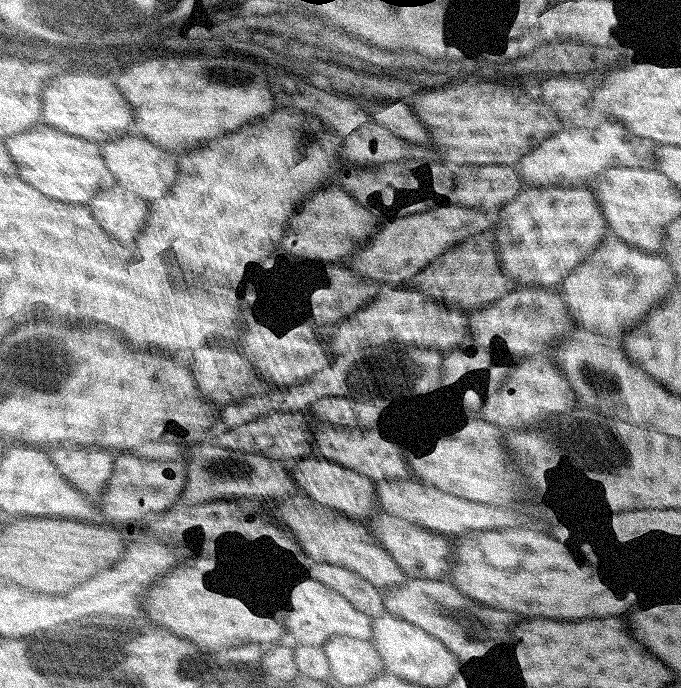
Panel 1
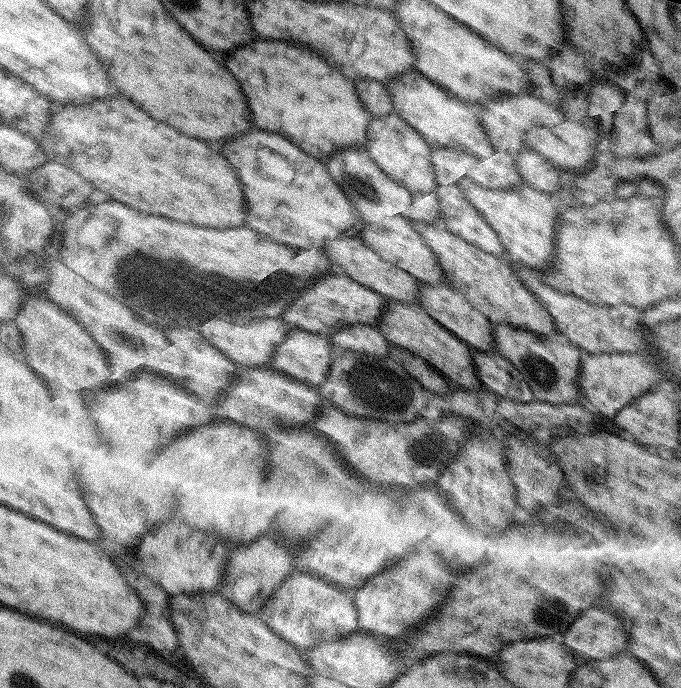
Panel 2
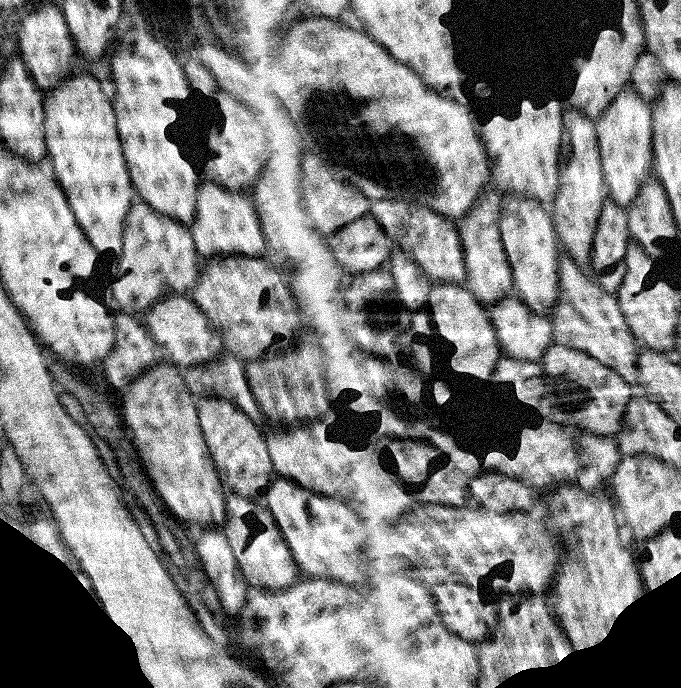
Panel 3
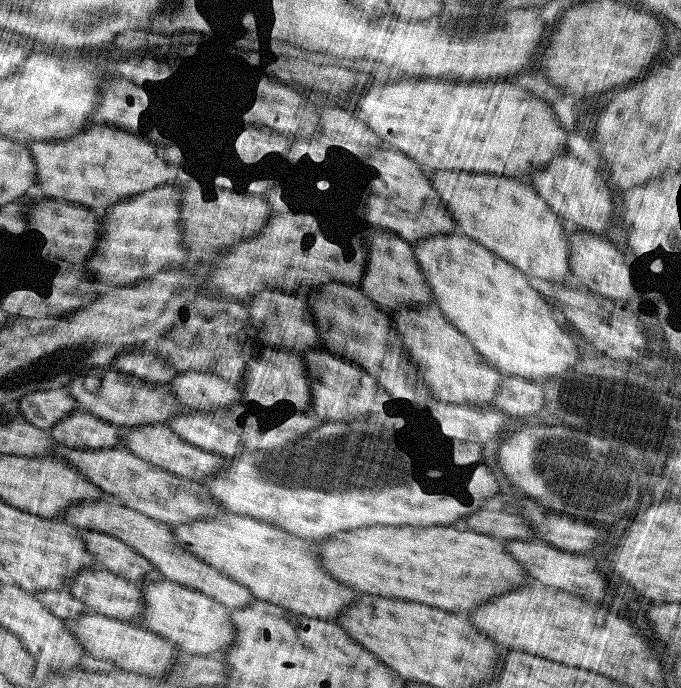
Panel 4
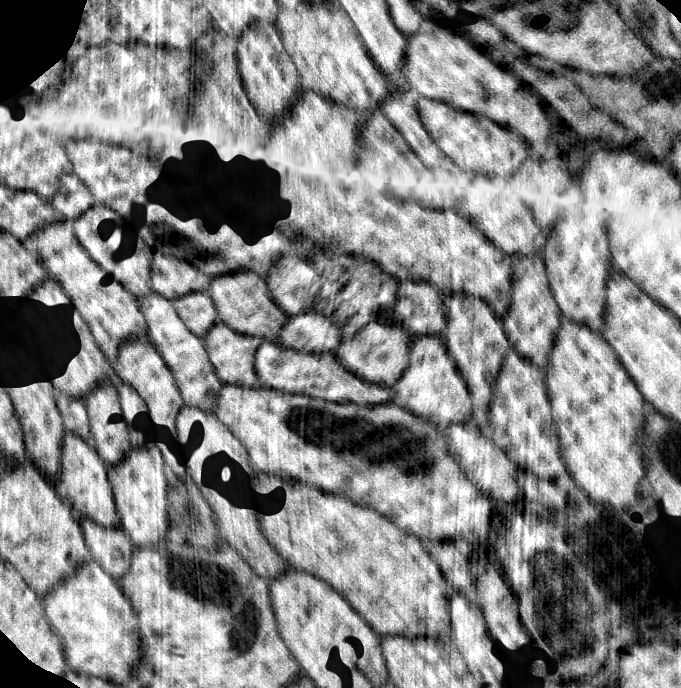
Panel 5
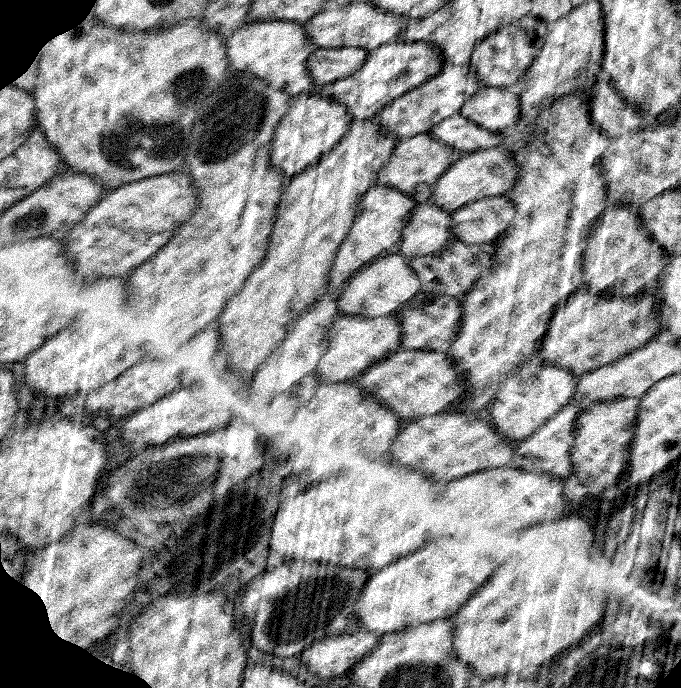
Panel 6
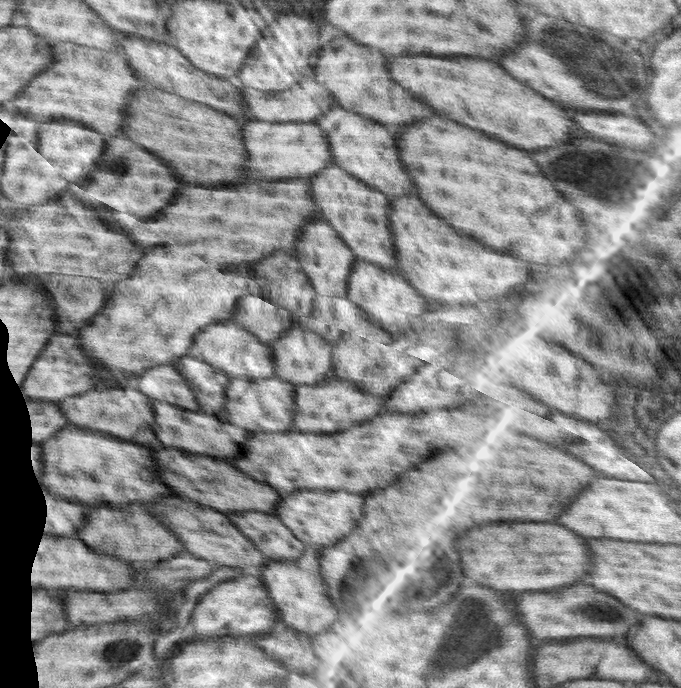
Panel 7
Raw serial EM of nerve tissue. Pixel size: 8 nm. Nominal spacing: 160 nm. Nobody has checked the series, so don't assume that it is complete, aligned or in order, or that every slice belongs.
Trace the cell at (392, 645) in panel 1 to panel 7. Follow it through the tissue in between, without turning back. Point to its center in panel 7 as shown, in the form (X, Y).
(300, 593)

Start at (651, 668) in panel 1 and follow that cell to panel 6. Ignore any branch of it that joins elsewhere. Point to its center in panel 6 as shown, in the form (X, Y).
(116, 106)

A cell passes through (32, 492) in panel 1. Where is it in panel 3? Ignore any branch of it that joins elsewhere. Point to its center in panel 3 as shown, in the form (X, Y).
(668, 563)

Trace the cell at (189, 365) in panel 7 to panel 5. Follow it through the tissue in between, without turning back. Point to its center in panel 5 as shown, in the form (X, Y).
(197, 313)

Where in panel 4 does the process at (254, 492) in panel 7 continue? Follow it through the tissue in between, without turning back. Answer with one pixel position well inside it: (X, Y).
(152, 538)

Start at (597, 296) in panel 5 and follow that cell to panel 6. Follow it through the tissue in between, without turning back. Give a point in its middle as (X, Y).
(502, 501)

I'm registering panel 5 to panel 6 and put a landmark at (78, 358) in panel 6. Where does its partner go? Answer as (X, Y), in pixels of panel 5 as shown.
(429, 673)

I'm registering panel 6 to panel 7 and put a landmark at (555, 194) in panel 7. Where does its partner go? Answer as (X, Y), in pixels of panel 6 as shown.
(347, 543)

